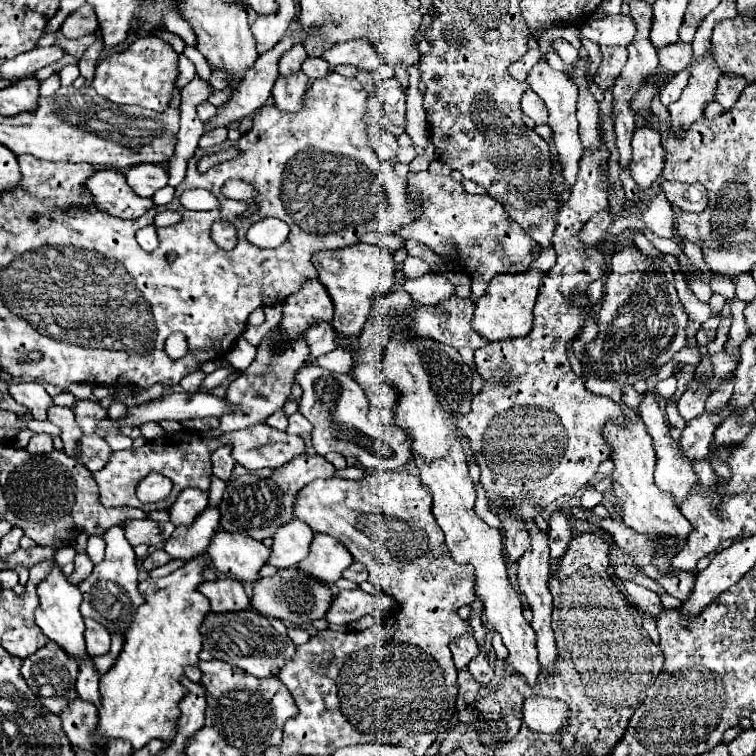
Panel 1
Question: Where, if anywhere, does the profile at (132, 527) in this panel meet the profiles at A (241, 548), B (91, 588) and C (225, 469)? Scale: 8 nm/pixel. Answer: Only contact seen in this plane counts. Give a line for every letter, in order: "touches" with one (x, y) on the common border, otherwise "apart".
A: apart
B: touches (126, 538)
C: apart

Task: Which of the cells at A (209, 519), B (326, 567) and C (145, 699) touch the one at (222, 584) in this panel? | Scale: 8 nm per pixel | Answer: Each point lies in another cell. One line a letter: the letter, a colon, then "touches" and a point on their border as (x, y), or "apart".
A: apart
B: apart
C: touches (204, 595)

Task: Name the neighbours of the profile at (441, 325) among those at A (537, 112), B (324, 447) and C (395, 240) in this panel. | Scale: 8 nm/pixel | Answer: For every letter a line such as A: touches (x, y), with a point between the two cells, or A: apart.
A: apart
B: touches (359, 385)
C: apart

